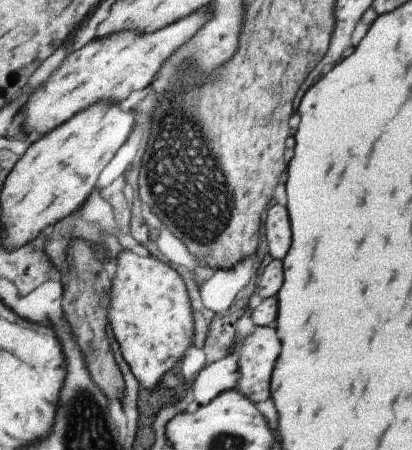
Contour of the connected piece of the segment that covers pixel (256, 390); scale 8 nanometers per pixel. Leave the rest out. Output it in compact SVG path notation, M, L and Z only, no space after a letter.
M255 326L243 345L235 347L238 372L241 374L235 389L252 402L270 398L270 374L280 354L280 340L270 326Z

